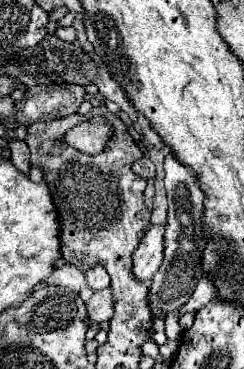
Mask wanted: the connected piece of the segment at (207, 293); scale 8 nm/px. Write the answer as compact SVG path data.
M202 278L202 280L198 282L194 294L190 296L190 300L184 304L184 308L182 308L180 312L182 312L182 314L186 314L186 312L196 312L196 310L200 310L204 304L208 304L212 298L214 298L214 284L212 284L210 280L206 280L206 278Z

